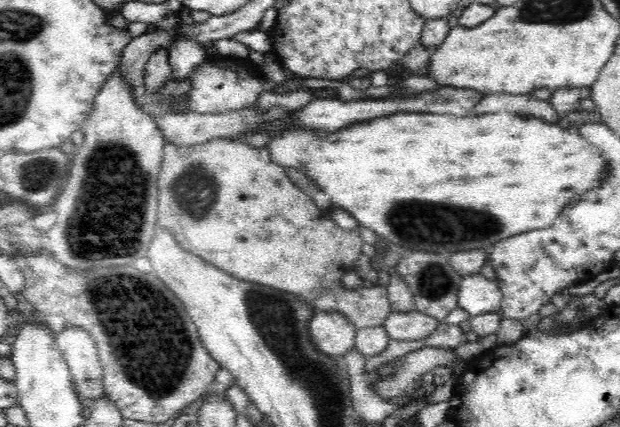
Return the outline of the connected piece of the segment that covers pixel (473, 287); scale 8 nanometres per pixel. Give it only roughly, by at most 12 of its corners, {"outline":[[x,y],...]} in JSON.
{"outline":[[462,278],[457,303],[470,317],[501,310],[498,282]]}

